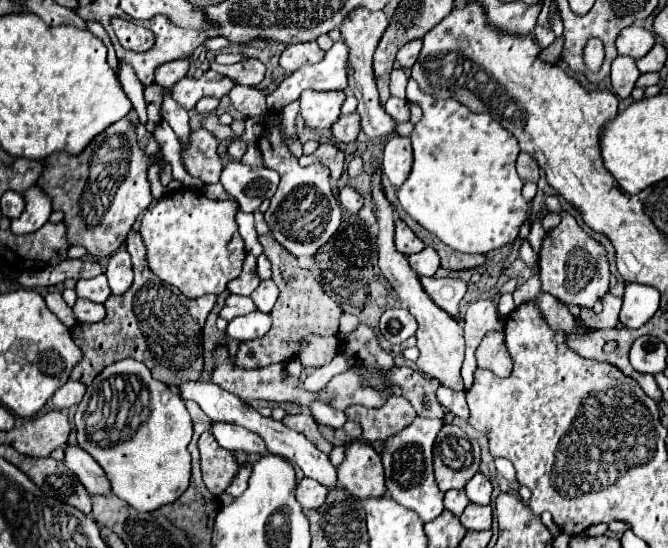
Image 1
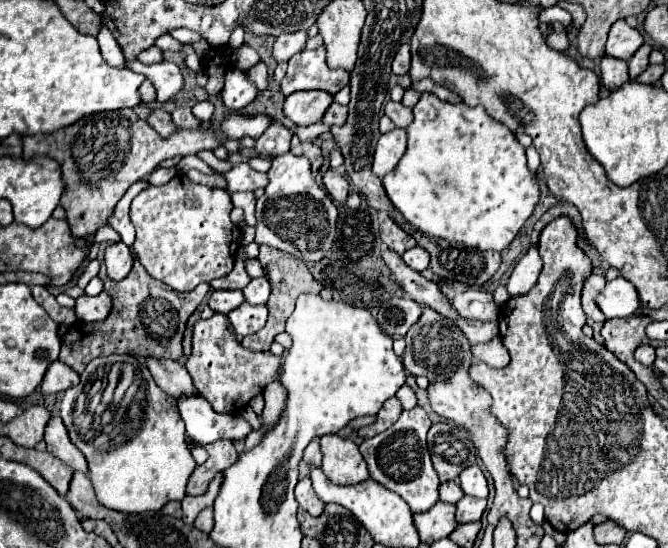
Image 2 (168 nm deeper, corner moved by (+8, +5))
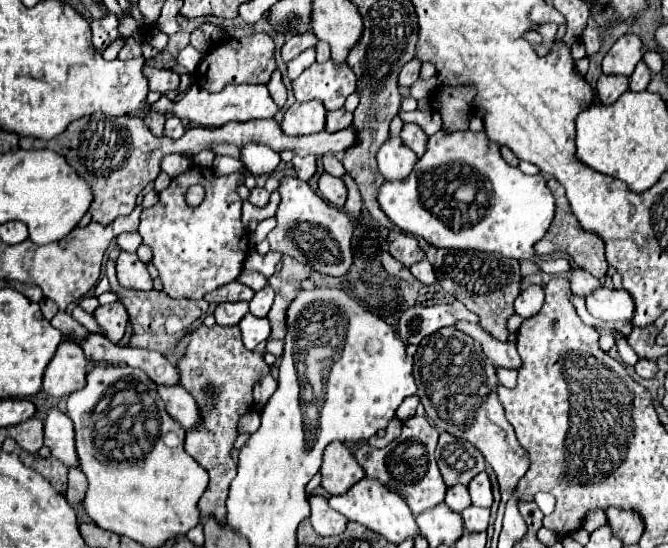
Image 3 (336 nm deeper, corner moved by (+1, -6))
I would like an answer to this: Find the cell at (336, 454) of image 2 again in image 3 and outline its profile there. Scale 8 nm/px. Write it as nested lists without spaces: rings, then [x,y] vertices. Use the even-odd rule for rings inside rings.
[[[333,441],[327,445],[319,473],[321,473],[321,487],[331,495],[345,493],[353,483],[365,477],[365,471],[361,471],[357,459],[341,441]]]

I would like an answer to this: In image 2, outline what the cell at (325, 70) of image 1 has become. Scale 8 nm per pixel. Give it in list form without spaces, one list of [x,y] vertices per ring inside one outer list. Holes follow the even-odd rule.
[[[326,48],[302,50],[288,60],[288,72],[282,80],[282,94],[290,96],[298,90],[326,90],[336,94],[348,84],[348,74],[342,70],[330,70],[326,66]]]

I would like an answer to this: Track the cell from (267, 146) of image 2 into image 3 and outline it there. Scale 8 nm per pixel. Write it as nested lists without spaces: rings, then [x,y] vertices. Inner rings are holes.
[[[247,143],[241,147],[241,163],[251,175],[263,175],[263,173],[273,173],[279,165],[279,153],[273,151],[271,147],[263,143]]]

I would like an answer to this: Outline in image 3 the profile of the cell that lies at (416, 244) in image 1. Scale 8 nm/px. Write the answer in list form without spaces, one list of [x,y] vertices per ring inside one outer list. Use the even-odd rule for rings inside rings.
[[[391,231],[387,237],[387,245],[389,245],[389,253],[405,267],[411,267],[413,263],[417,263],[425,257],[423,249],[419,247],[419,243],[413,235],[403,235],[399,231]]]

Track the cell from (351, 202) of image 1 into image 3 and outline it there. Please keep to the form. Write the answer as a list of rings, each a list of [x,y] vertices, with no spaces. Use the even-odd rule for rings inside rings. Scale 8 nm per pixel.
[[[323,173],[323,175],[319,177],[317,185],[319,185],[321,195],[323,195],[329,203],[333,203],[333,205],[335,205],[335,207],[339,207],[339,209],[345,205],[347,189],[345,189],[343,179],[333,177],[333,175],[329,175],[329,173]]]

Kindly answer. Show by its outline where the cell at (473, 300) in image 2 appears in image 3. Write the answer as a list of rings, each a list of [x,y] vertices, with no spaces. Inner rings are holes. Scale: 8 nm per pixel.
[[[461,301],[433,307],[413,307],[401,315],[397,331],[405,343],[417,345],[423,337],[439,331],[441,327],[451,327],[457,321],[477,323],[477,315],[467,311]]]

